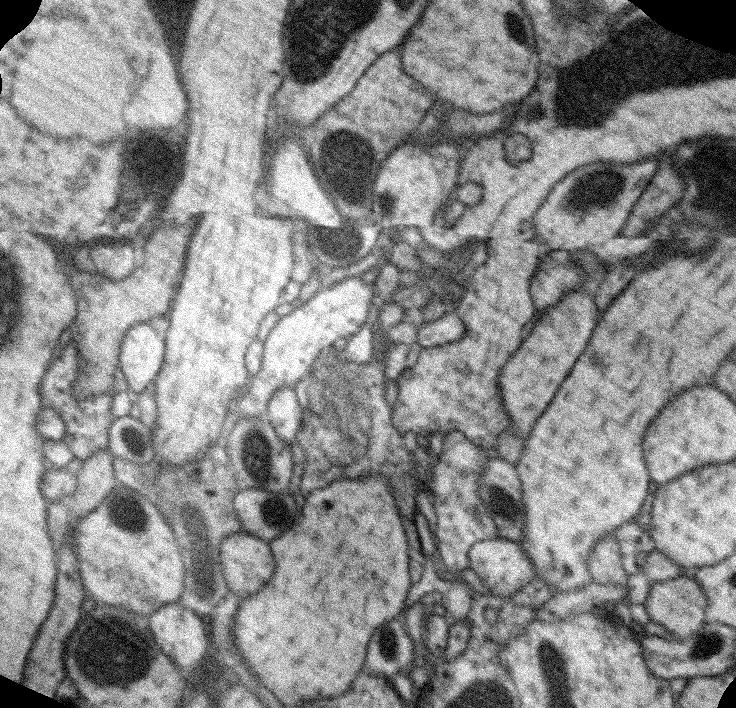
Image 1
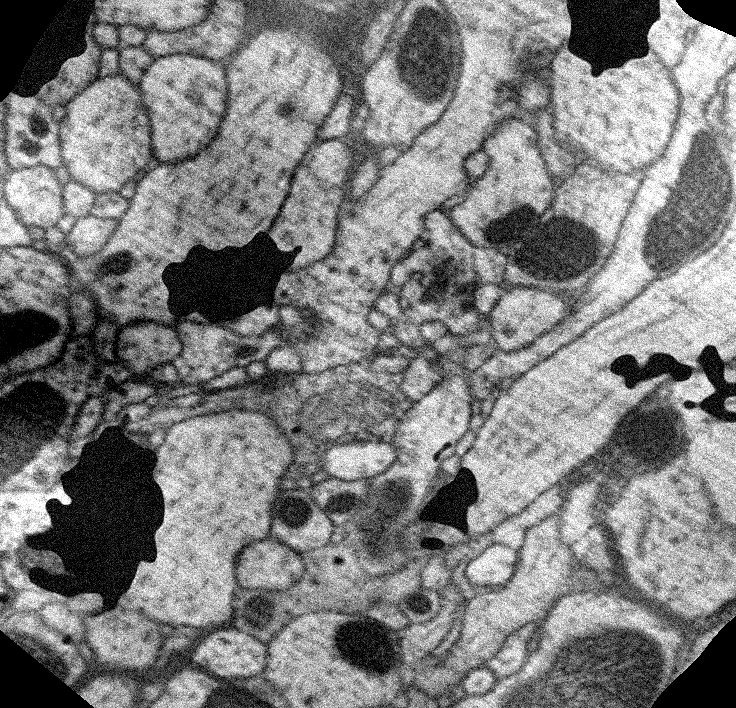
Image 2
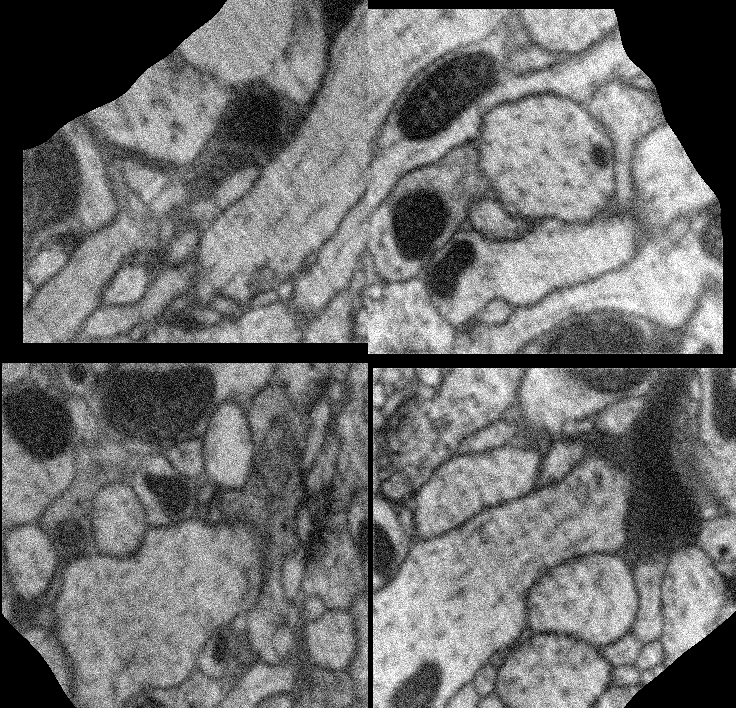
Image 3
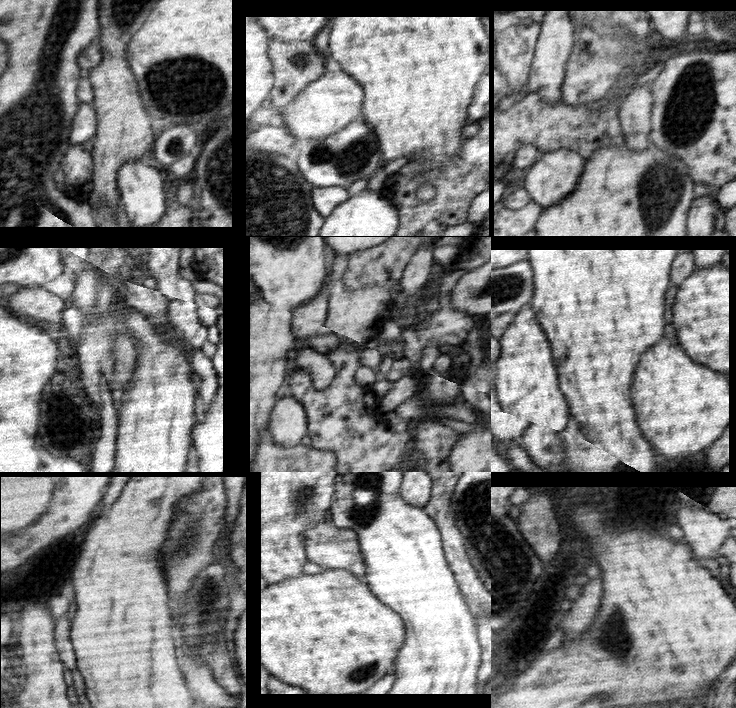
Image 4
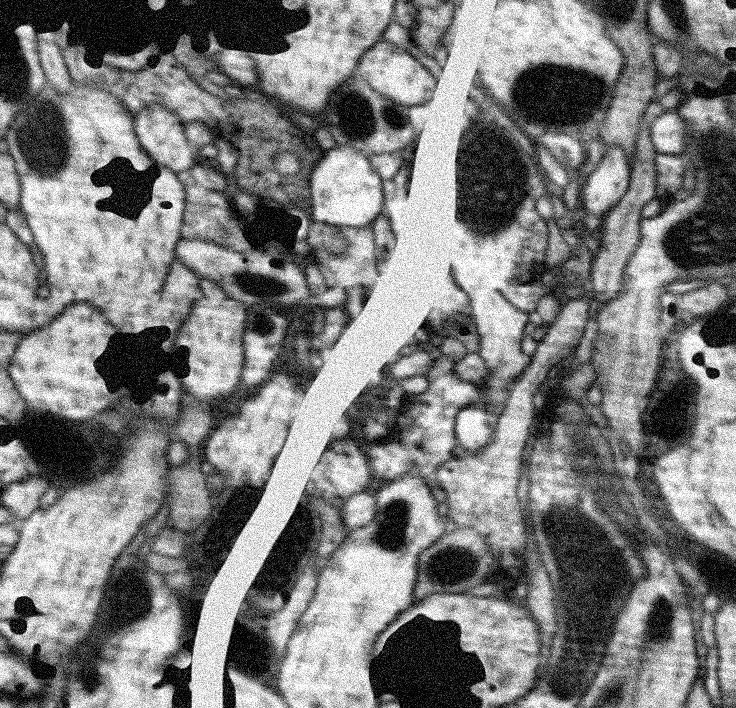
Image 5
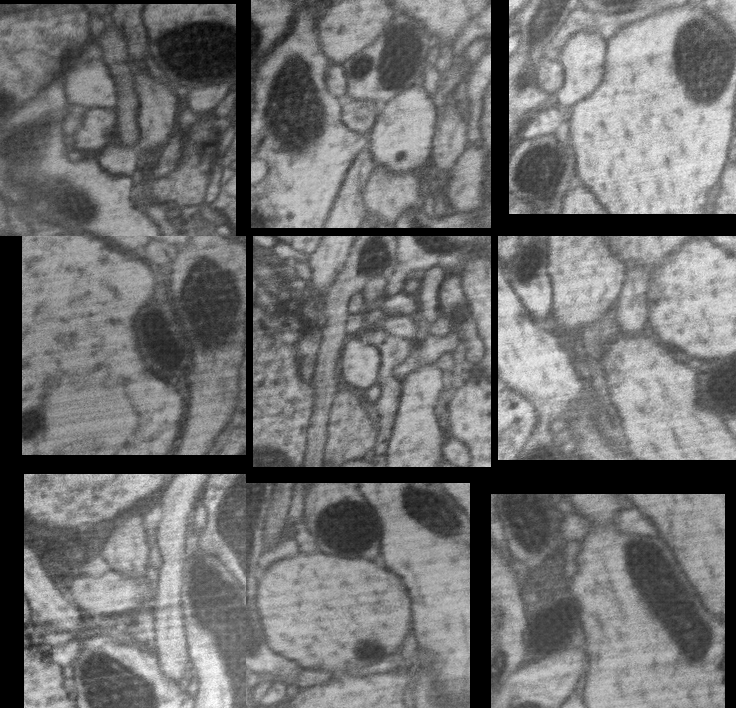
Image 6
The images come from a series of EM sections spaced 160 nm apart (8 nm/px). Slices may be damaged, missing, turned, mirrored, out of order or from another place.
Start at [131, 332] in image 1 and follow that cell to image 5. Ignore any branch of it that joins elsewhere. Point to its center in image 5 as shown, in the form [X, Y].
[606, 186]

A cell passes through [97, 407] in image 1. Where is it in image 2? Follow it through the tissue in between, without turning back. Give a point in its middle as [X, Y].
[509, 661]

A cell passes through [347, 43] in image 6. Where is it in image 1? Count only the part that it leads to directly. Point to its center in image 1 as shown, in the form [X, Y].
[246, 562]

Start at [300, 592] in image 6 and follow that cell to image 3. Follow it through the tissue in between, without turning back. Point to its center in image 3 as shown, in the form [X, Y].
[546, 155]

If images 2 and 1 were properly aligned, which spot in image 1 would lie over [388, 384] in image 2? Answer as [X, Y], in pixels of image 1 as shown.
[348, 380]

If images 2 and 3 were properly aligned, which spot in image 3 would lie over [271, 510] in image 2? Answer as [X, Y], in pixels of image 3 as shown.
[181, 513]

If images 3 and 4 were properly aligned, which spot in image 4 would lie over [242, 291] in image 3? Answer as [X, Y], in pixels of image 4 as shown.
[187, 311]

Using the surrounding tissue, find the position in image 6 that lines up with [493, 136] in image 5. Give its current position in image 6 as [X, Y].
[287, 83]

